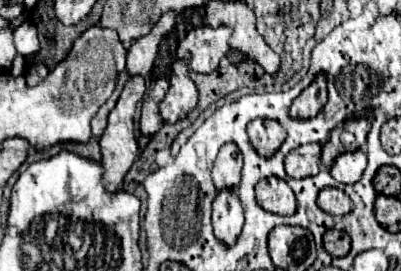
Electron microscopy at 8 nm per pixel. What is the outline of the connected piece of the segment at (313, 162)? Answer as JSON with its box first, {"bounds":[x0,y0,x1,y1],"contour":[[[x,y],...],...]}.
{"bounds":[284,144,320,178],"contour":[[[306,144],[284,158],[284,168],[290,178],[308,178],[318,174],[320,170],[320,144]]]}

